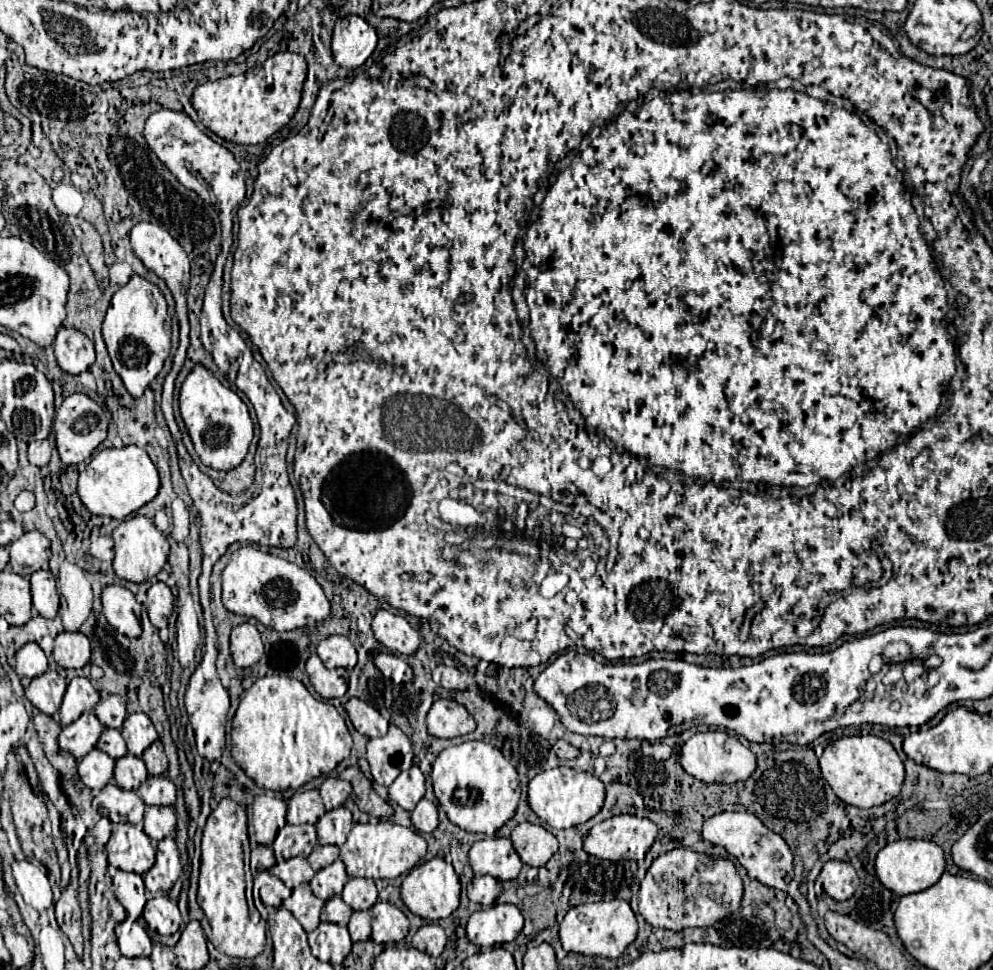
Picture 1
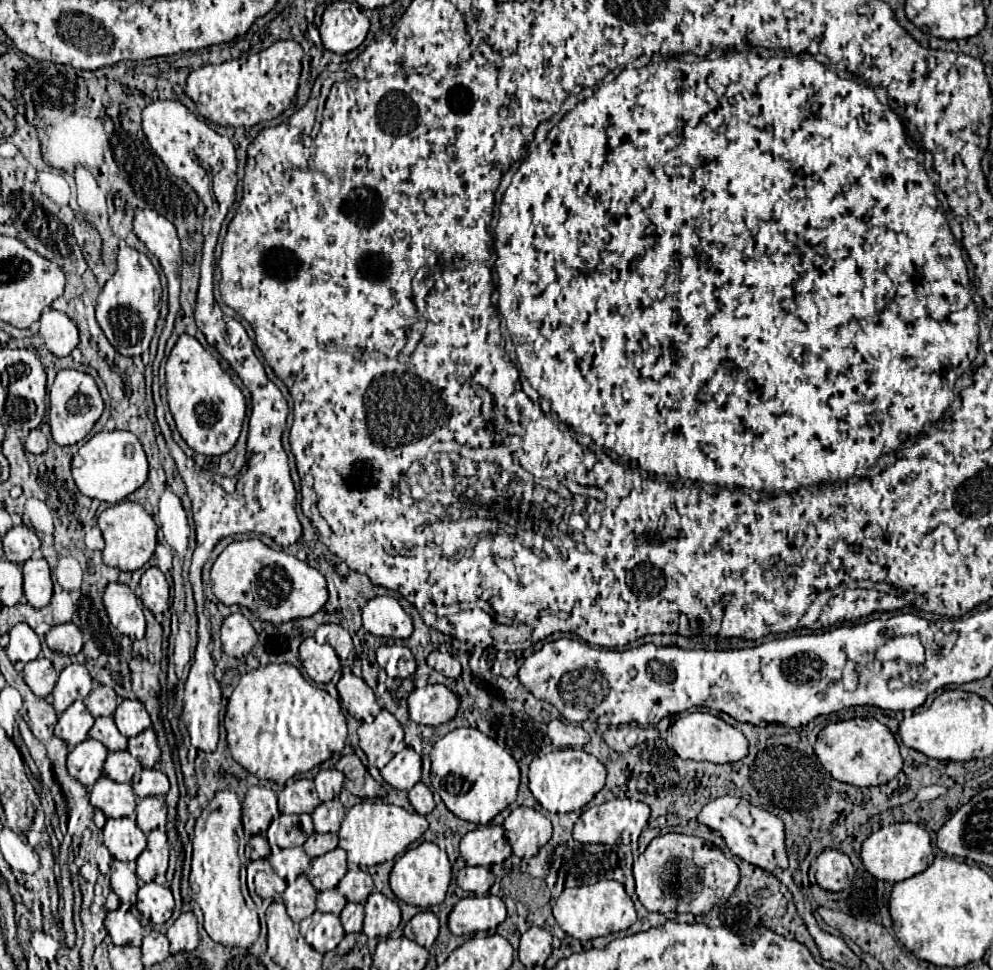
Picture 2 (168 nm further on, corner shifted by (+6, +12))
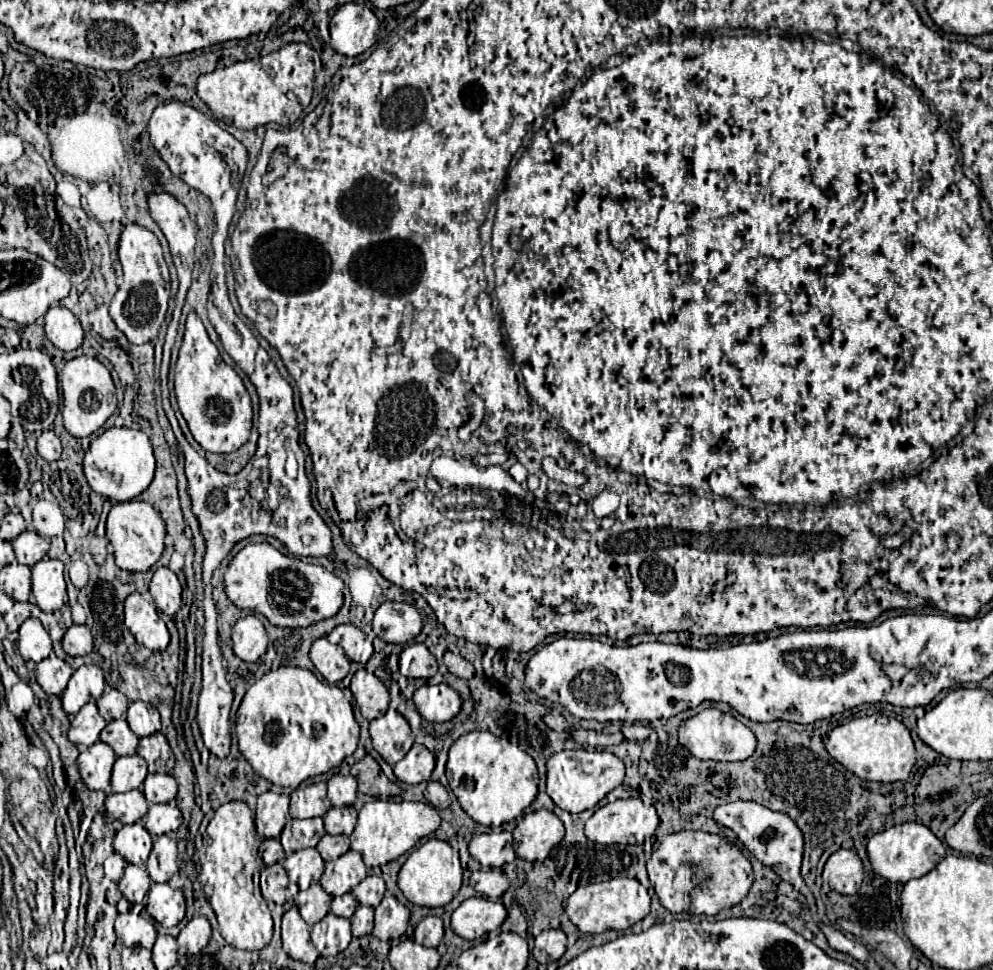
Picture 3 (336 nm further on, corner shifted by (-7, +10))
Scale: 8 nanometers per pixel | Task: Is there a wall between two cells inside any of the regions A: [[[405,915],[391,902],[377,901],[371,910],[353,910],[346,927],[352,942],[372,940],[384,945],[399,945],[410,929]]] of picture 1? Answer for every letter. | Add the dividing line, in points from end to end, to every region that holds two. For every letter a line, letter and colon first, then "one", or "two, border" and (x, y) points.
A: two, border (371, 910), (371, 925), (370, 939)

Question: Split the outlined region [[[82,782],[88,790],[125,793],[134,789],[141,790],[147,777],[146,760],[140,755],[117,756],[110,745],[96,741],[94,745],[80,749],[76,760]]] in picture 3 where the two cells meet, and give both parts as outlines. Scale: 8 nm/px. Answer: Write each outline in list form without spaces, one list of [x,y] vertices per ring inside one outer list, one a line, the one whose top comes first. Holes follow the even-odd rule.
[[[102,741],[80,749],[76,764],[88,790],[111,792],[112,768],[116,758],[114,749]]]
[[[140,755],[117,756],[112,768],[111,792],[141,790],[147,777],[146,760]]]

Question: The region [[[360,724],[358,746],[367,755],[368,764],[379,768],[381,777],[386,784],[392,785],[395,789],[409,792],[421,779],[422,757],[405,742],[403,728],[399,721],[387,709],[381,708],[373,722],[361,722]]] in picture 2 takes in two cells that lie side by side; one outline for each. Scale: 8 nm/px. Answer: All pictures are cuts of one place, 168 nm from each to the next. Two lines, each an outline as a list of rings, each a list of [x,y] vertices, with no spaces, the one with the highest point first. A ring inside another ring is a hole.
[[[381,708],[373,722],[360,724],[358,746],[367,755],[368,764],[379,770],[407,745],[403,728],[387,709]]]
[[[406,745],[387,765],[381,768],[381,777],[395,789],[409,792],[421,779],[422,757]]]

